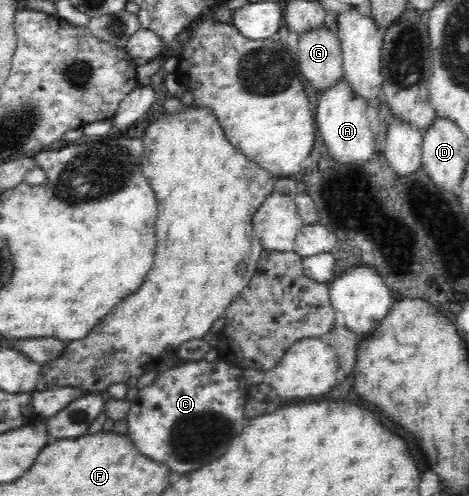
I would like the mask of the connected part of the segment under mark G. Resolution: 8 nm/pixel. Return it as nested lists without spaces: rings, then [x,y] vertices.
[[[316,27],[309,31],[304,31],[298,35],[297,40],[298,51],[295,56],[296,63],[300,75],[304,79],[310,81],[311,87],[318,93],[326,91],[328,87],[332,87],[336,81],[343,77],[343,59],[340,40],[337,38],[336,33],[331,32],[328,28]]]

